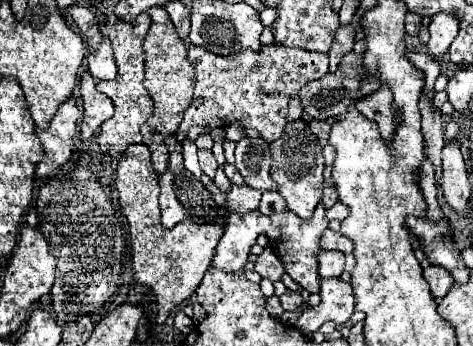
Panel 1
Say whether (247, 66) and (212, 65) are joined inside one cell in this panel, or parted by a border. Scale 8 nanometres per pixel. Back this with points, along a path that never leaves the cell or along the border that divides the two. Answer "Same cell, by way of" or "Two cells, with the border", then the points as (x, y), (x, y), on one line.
Same cell, by way of (224, 76), (213, 69)

